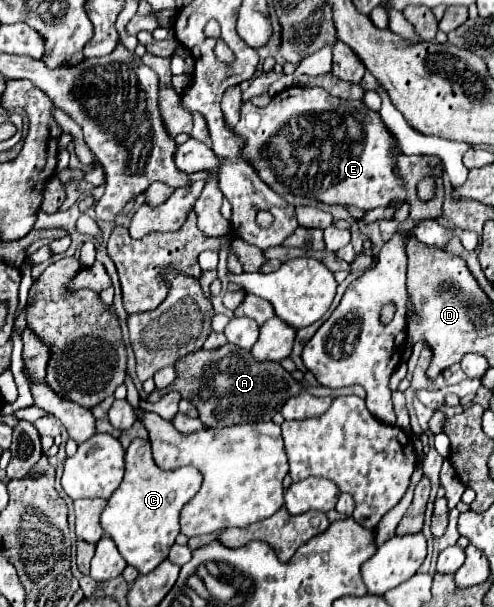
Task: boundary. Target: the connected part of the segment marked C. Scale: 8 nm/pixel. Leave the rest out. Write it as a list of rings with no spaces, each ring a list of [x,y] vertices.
[[[135,438],[125,450],[125,478],[121,486],[107,500],[101,512],[101,526],[117,544],[127,564],[135,566],[139,574],[155,570],[169,554],[179,534],[181,508],[199,492],[203,476],[193,466],[183,466],[171,472],[161,470],[151,458],[147,440]]]

